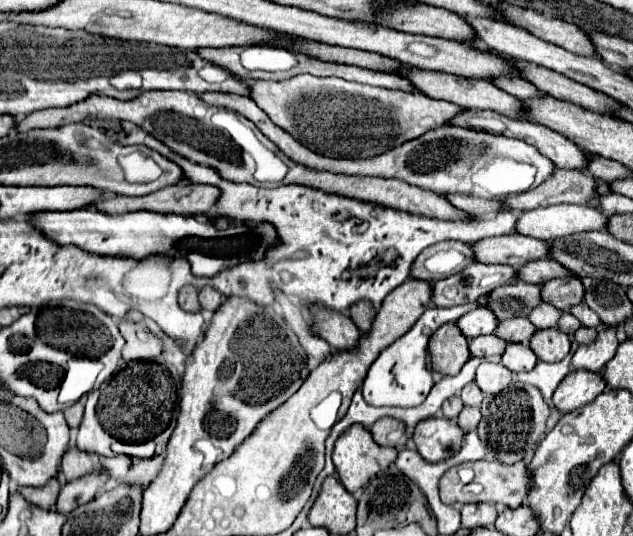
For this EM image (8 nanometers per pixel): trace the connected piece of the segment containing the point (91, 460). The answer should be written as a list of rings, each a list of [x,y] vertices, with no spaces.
[[[69,445],[63,459],[61,459],[61,471],[67,477],[67,481],[75,479],[75,477],[81,477],[89,471],[97,471],[97,467],[101,467],[99,455],[81,451],[75,445]]]

